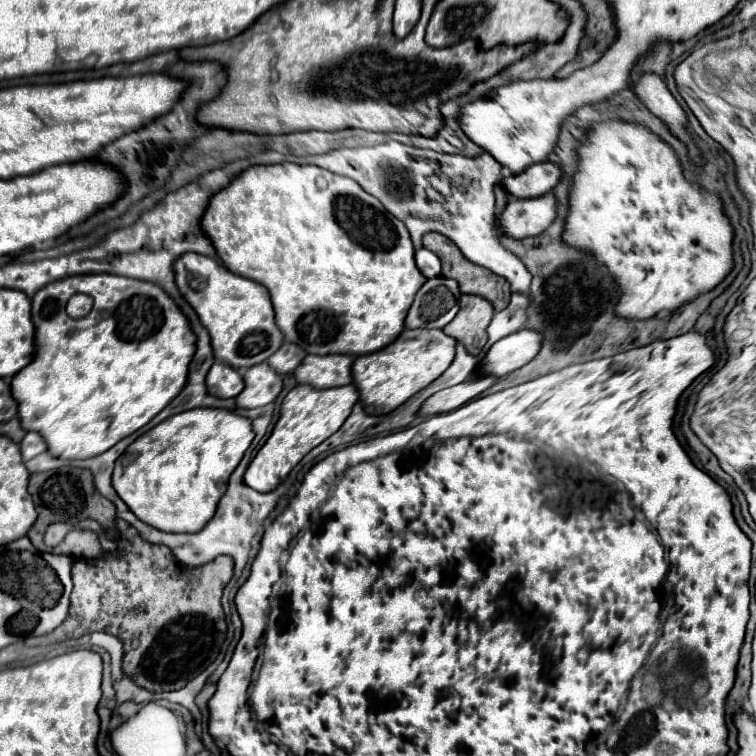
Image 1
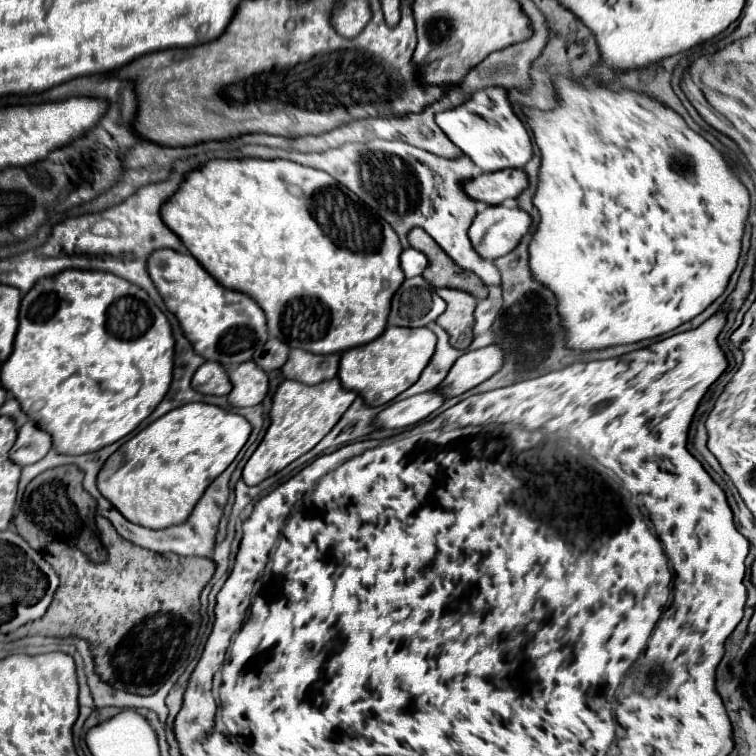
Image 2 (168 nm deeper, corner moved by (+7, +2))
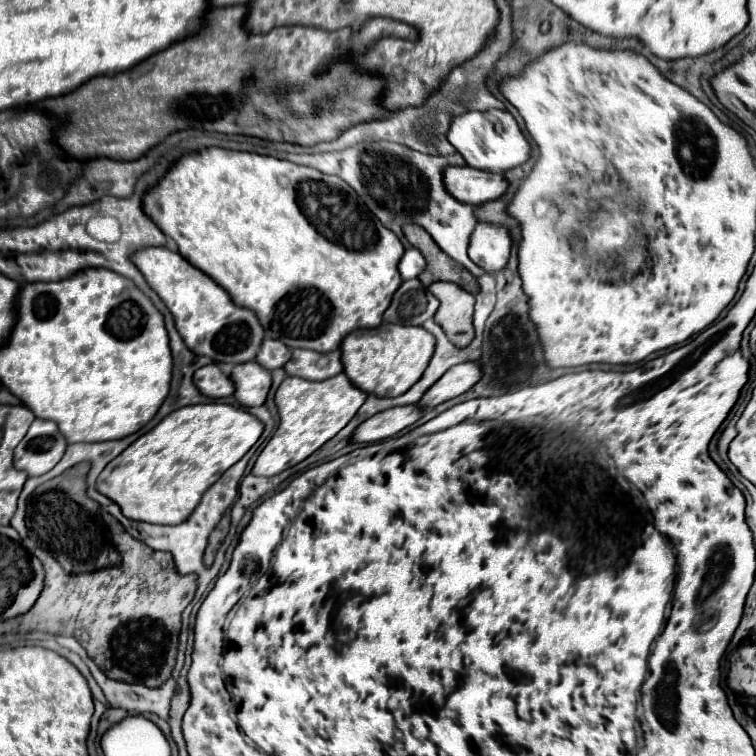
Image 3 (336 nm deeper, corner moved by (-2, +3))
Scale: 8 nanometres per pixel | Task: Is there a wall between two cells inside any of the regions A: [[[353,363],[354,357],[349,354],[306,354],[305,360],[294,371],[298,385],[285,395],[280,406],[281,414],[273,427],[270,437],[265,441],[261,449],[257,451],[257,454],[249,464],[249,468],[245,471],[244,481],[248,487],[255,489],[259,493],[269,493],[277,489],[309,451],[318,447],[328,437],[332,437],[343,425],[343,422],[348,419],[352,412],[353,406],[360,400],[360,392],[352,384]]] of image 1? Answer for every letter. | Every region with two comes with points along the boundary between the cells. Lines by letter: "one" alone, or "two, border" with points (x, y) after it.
A: two, border (298, 384), (308, 384), (315, 388), (329, 388), (351, 384)

